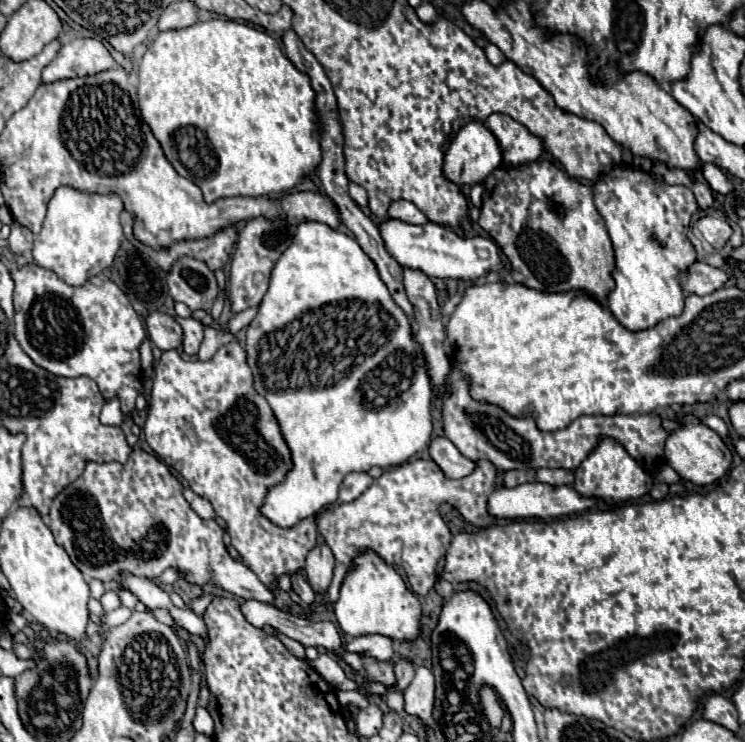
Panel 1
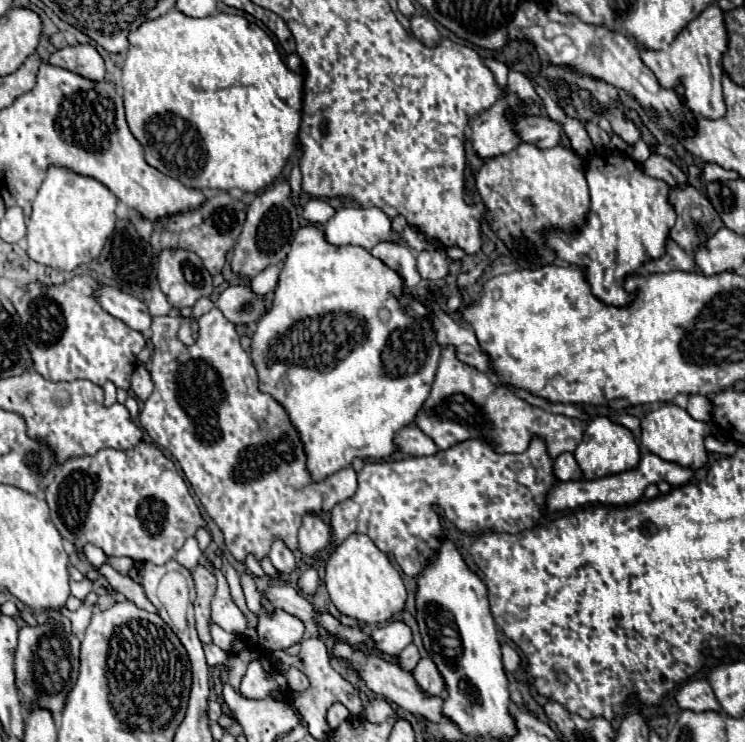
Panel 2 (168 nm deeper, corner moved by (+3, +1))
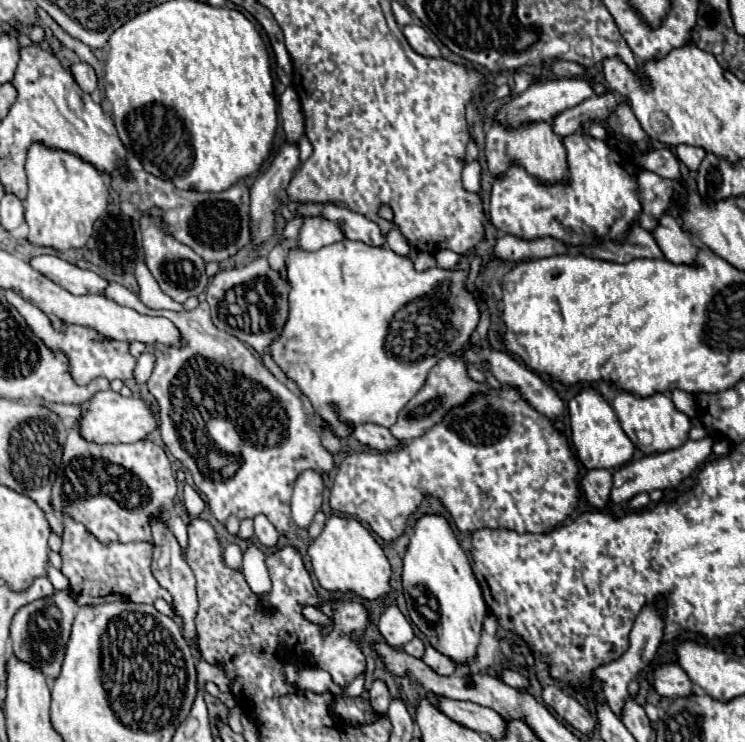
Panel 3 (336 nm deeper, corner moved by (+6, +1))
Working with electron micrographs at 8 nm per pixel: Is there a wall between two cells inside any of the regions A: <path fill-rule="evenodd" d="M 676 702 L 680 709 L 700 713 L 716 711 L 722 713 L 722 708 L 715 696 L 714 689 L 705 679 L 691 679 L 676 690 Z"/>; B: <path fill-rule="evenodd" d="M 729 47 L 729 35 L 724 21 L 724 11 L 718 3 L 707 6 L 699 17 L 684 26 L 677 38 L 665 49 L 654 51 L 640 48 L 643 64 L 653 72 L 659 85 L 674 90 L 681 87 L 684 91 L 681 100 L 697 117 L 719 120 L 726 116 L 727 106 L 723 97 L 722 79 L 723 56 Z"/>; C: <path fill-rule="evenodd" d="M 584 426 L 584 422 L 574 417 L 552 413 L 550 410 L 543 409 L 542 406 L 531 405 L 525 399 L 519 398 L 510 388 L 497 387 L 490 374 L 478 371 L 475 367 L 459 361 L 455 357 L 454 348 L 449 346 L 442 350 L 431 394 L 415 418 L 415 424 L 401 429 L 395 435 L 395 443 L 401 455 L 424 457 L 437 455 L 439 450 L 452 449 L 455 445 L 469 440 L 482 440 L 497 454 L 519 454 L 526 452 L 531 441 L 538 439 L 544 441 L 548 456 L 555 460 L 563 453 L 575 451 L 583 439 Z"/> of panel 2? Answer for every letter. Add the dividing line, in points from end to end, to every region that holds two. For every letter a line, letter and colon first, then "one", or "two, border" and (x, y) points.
A: one
B: one
C: two, border (413, 424), (418, 426), (439, 449)

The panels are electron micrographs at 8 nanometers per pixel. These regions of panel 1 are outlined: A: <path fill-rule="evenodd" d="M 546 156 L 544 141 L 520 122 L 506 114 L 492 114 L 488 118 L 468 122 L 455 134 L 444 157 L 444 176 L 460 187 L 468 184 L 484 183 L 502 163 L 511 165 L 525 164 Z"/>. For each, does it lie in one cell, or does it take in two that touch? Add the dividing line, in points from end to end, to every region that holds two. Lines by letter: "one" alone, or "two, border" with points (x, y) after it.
A: two, border (483, 120), (484, 125), (499, 144), (503, 162)

